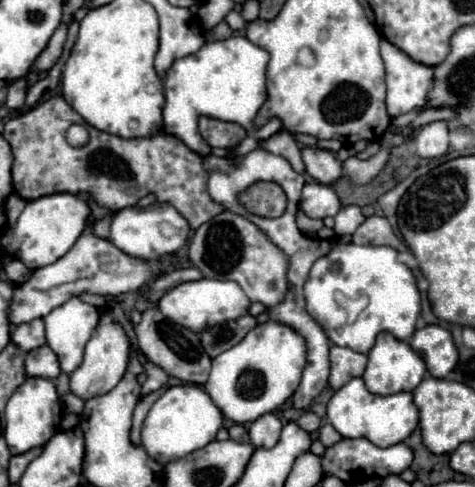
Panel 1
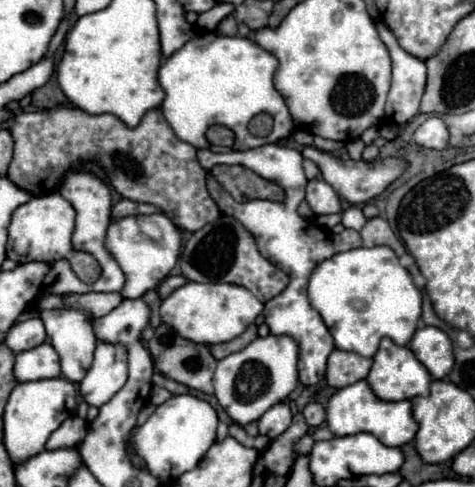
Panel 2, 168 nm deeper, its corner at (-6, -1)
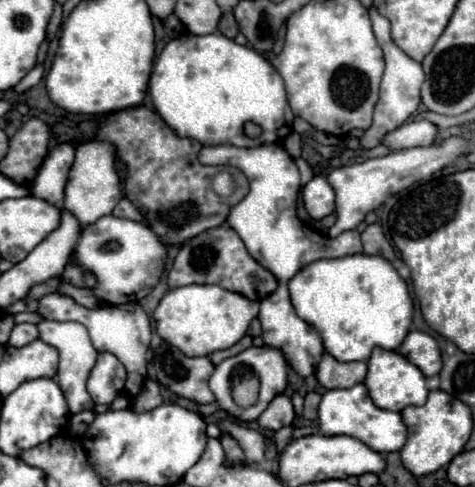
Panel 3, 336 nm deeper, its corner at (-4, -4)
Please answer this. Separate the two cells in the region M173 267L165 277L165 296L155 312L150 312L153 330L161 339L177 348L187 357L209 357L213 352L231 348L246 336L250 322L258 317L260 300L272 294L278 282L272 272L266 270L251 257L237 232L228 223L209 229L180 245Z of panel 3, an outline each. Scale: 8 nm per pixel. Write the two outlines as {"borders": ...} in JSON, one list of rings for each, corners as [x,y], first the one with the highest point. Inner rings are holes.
{"borders":[[[[228,223],[209,229],[180,245],[173,267],[165,277],[166,288],[174,289],[189,284],[217,285],[226,291],[245,296],[245,299],[260,301],[272,294],[278,282],[272,272],[266,270],[251,257],[237,232]]],[[[189,284],[180,288],[167,289],[155,312],[150,312],[153,330],[161,339],[177,348],[187,357],[209,357],[213,352],[231,348],[246,336],[250,322],[258,317],[260,301],[245,299],[245,296],[226,291],[217,285]]]]}

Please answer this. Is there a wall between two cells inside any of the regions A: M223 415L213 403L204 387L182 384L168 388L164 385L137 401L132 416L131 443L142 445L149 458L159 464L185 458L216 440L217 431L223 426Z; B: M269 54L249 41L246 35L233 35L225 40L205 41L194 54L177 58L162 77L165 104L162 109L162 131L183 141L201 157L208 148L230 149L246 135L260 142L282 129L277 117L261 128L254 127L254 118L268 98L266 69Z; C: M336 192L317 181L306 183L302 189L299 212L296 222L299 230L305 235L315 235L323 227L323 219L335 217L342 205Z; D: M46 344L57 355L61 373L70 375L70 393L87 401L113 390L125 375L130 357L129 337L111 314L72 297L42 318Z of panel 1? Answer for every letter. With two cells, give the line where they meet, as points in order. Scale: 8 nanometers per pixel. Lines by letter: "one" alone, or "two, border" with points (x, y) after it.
A: two, border (168, 389), (150, 406), (146, 413), (140, 430), (141, 444)
B: two, border (246, 134), (236, 122), (224, 121), (203, 115), (197, 121), (197, 129), (207, 148)
C: two, border (299, 209), (310, 217), (322, 219)
D: two, border (102, 312), (90, 338), (84, 346), (83, 359), (70, 374)

